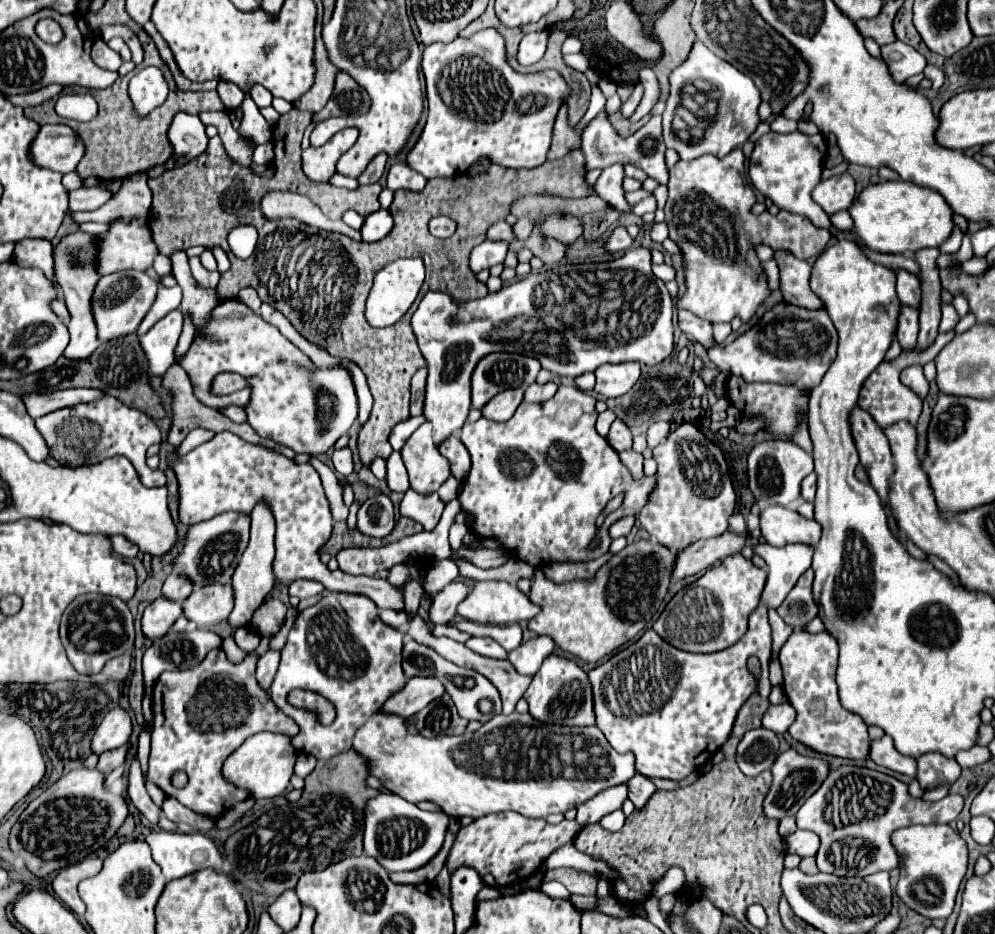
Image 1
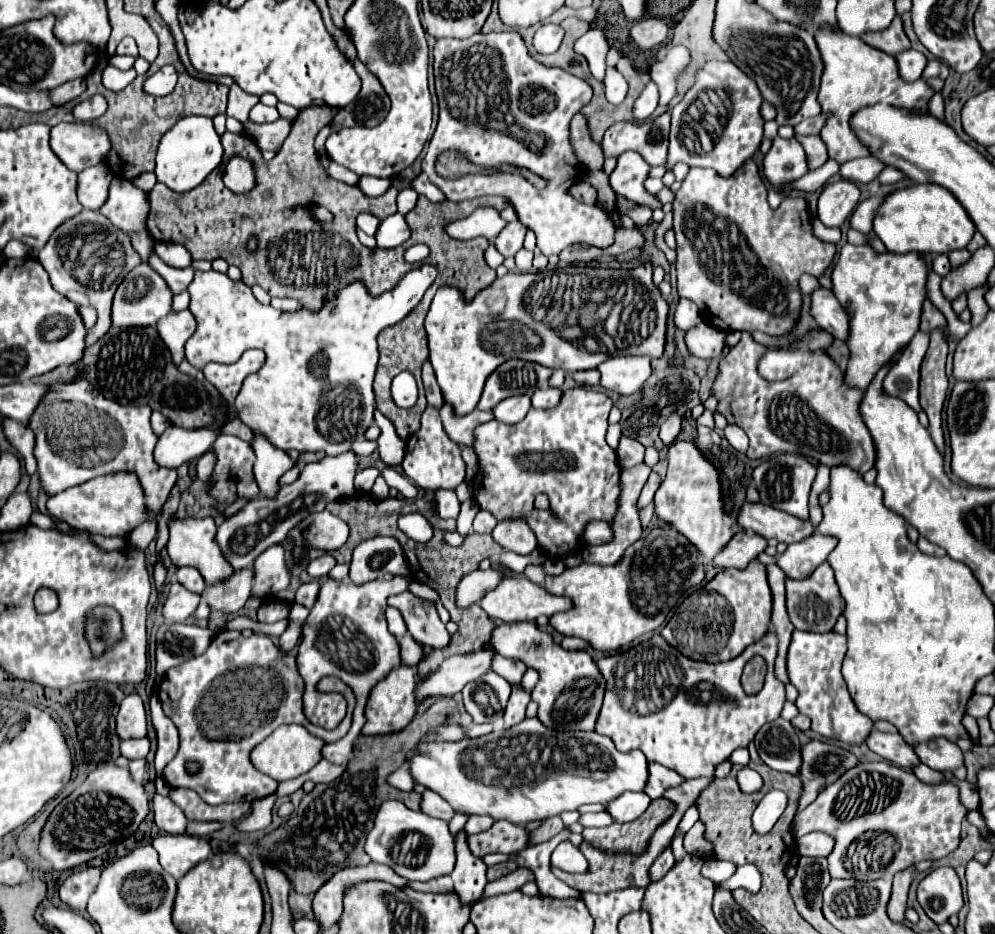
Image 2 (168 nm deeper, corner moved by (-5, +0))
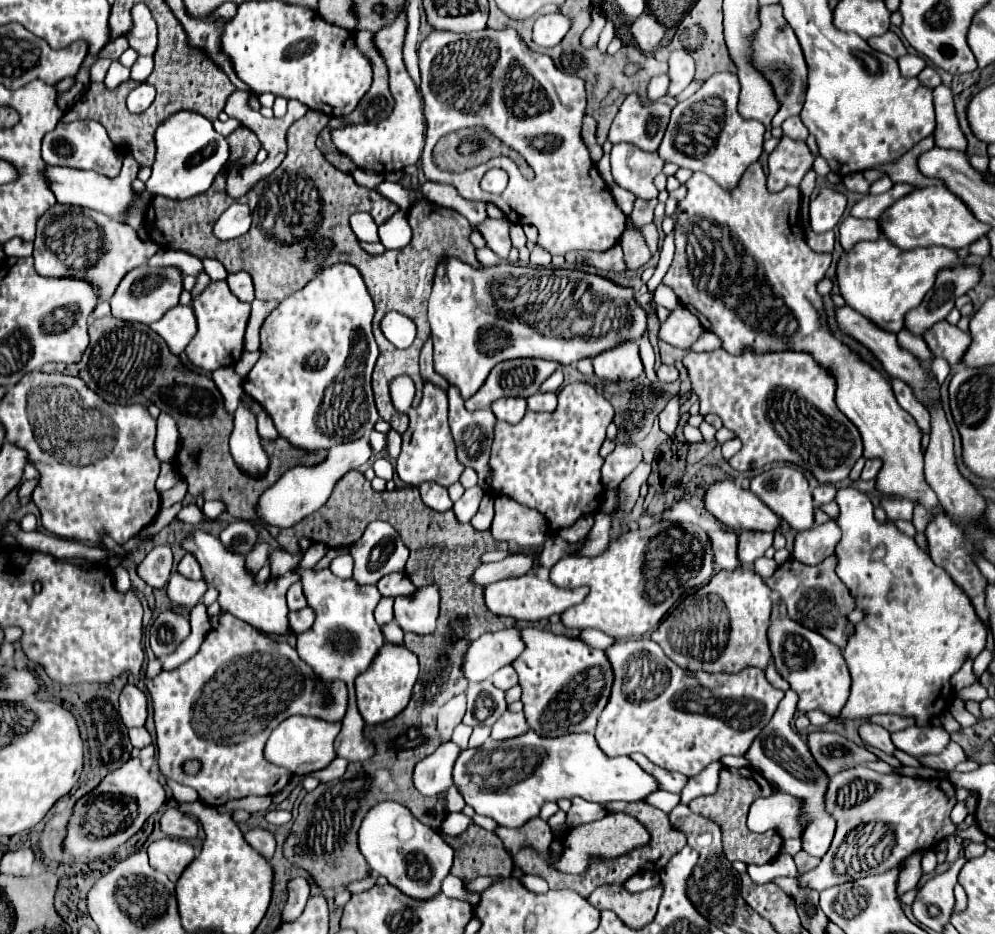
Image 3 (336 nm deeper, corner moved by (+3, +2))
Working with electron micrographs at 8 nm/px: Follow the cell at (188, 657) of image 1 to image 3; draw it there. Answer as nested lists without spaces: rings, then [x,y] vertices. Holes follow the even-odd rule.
[[[163,611],[149,629],[151,649],[155,657],[171,655],[189,637],[189,633],[189,619],[185,615]]]

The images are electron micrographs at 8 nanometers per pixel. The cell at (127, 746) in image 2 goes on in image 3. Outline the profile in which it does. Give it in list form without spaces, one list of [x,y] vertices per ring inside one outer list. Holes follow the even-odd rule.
[[[145,727],[129,729],[129,739],[131,739],[131,745],[133,745],[133,747],[137,747],[137,749],[151,745],[151,735],[145,731]]]

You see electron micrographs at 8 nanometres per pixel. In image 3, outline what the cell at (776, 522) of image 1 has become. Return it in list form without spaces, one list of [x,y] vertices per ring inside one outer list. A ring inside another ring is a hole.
[[[719,481],[707,489],[705,507],[725,527],[735,531],[771,531],[775,533],[781,525],[781,517],[775,515],[759,497],[751,491],[737,487],[733,481]]]

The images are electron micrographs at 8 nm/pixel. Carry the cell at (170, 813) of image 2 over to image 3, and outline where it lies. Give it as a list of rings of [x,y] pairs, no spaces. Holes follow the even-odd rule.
[[[167,809],[159,819],[161,831],[177,837],[177,839],[193,839],[197,837],[197,823],[193,817],[179,813],[177,809]]]

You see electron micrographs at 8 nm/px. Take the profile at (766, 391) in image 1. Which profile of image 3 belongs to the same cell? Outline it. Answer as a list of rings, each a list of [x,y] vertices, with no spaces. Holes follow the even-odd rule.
[[[725,349],[711,353],[689,351],[683,359],[689,367],[689,379],[693,393],[701,401],[701,413],[715,413],[721,417],[723,427],[733,431],[743,447],[737,455],[729,459],[729,465],[737,471],[759,469],[773,461],[795,463],[815,475],[819,483],[843,481],[855,461],[863,455],[863,443],[857,427],[837,409],[835,405],[835,377],[819,365],[807,351],[771,351],[771,353],[753,353],[745,349],[741,355],[731,355]]]

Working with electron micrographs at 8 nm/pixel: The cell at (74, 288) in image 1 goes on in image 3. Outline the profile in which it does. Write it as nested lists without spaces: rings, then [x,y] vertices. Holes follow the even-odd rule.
[[[57,203],[37,221],[33,259],[35,271],[41,277],[89,281],[97,289],[97,301],[101,303],[109,301],[125,273],[147,263],[157,249],[157,243],[141,241],[135,229],[123,225],[119,219],[91,209]]]

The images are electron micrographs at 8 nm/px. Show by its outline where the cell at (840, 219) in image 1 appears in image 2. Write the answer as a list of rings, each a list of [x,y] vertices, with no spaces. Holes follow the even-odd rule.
[[[869,197],[865,199],[863,203],[859,203],[859,207],[853,211],[851,215],[851,227],[861,231],[861,233],[869,233],[873,229],[873,217],[875,217],[875,211],[879,209],[879,205],[883,203],[885,197]]]

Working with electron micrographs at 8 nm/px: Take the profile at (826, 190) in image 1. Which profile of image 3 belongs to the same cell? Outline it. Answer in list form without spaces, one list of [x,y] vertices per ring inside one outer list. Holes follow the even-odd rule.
[[[823,187],[809,205],[809,217],[811,217],[813,231],[825,233],[825,231],[835,229],[835,225],[841,221],[845,205],[847,205],[847,197],[841,191]]]

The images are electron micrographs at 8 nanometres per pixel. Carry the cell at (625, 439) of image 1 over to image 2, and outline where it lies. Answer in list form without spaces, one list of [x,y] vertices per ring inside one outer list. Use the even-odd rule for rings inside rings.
[[[621,437],[619,447],[617,447],[619,467],[621,469],[631,469],[631,467],[643,463],[643,453],[645,453],[645,447],[639,441],[635,441],[631,437]]]

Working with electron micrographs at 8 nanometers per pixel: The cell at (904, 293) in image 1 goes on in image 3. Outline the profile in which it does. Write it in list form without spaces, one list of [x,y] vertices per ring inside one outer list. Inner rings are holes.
[[[939,321],[933,327],[929,327],[923,333],[925,343],[929,345],[933,357],[945,357],[951,367],[959,363],[959,357],[963,355],[963,349],[971,343],[969,333],[961,331],[957,325],[951,325],[947,321]]]

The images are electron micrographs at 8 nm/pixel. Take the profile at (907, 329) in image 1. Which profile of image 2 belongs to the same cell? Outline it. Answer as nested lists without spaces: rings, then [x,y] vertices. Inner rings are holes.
[[[919,331],[905,347],[901,359],[889,369],[883,385],[885,391],[893,397],[903,399],[913,411],[921,411],[919,407],[919,367],[929,349],[929,335]]]

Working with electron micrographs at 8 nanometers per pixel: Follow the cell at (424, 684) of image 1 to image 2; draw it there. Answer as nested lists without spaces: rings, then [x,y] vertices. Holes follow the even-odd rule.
[[[485,647],[467,655],[453,655],[441,663],[425,681],[417,683],[417,701],[429,695],[455,695],[467,683],[479,679],[491,669],[491,659],[495,655],[493,647]]]

